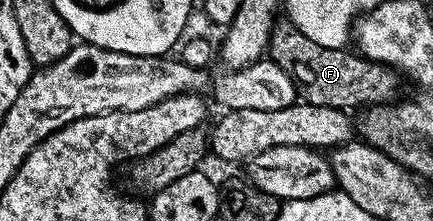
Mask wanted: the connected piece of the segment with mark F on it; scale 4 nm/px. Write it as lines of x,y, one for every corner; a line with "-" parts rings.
285,17
278,18
277,22
273,24
273,32
269,38
267,55
268,58
275,61
275,65
279,65
279,69
283,69
283,73
287,73
293,78
300,98
311,105
340,107
342,109
350,109
349,107
361,107
360,109
365,109
378,105
388,105
400,96
397,94
401,91
403,79
393,68
388,67
385,63
376,63
375,61
366,59
364,55
353,49
318,45
303,33
299,33
299,29
294,23
289,22
288,18

